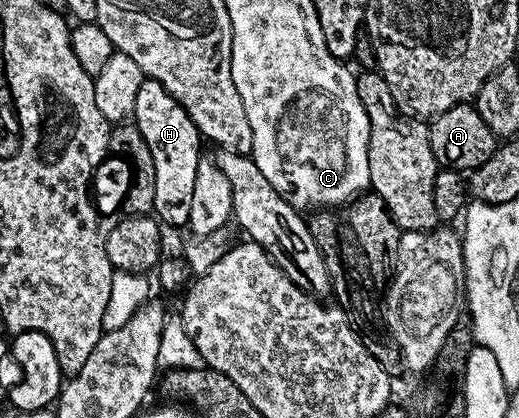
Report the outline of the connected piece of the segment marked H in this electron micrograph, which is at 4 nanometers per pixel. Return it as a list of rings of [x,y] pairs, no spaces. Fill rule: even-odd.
[[[148,78],[142,79],[141,85],[139,86],[139,94],[135,94],[135,106],[133,107],[131,120],[132,123],[136,124],[139,134],[143,134],[143,138],[147,142],[147,150],[151,150],[151,158],[155,158],[155,202],[153,203],[153,212],[155,213],[156,219],[160,221],[162,225],[168,226],[168,224],[170,224],[173,228],[179,227],[180,224],[181,227],[188,225],[189,215],[191,214],[191,193],[195,190],[195,170],[199,166],[199,162],[203,155],[203,149],[200,148],[200,144],[203,144],[201,133],[197,131],[195,122],[191,122],[187,110],[183,110],[181,103],[159,82],[155,82]]]

